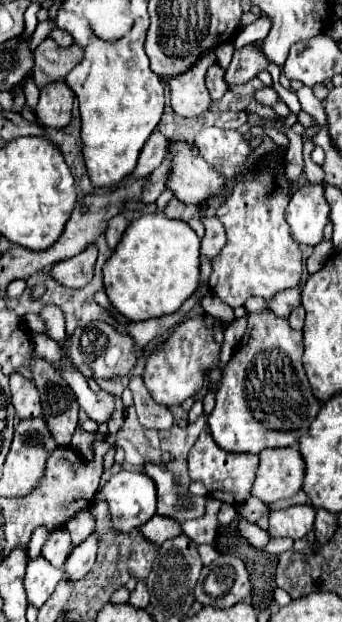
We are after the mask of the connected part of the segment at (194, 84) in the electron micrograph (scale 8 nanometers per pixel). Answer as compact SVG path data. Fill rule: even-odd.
M214 51L204 53L188 73L182 73L180 77L170 79L170 95L172 95L172 109L182 117L198 117L212 109L212 99L208 97L206 81L200 77L200 71L206 71L208 65L216 61Z

